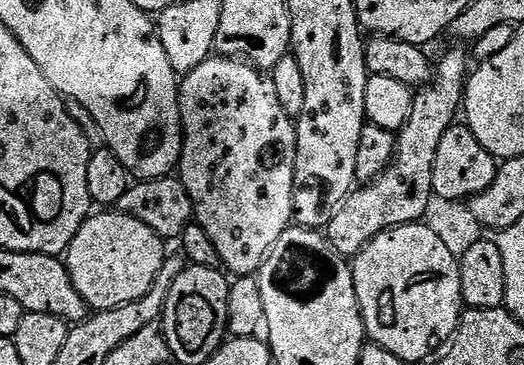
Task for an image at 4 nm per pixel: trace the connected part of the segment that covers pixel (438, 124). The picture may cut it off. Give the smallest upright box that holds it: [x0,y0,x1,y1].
[325,51,470,258]

